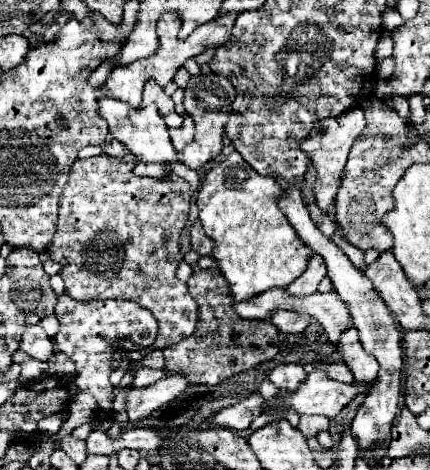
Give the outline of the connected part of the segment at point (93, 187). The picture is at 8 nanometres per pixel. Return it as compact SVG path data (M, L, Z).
M127 154L122 158L114 157L90 157L90 159L76 159L72 169L70 169L70 177L68 177L68 183L62 191L62 197L60 197L60 213L58 213L58 229L56 229L56 235L54 235L54 241L50 243L48 247L48 255L54 263L60 265L60 277L64 279L64 285L66 285L66 293L76 299L76 301L94 301L94 299L128 299L128 301L136 301L140 303L142 307L146 307L158 321L158 337L156 341L150 345L150 347L140 347L140 345L134 345L132 341L122 341L120 343L120 349L122 351L140 351L142 355L146 355L148 351L154 351L154 349L166 349L178 341L182 341L184 337L190 337L194 331L196 331L196 301L192 299L192 295L188 295L188 287L186 283L178 281L176 277L176 269L180 265L180 261L184 261L182 253L180 253L180 235L182 235L182 229L186 225L186 219L188 219L188 207L190 207L190 185L188 181L180 179L178 175L170 173L162 179L154 179L154 177L138 177L134 175L133 168L137 163L137 159L132 154Z

